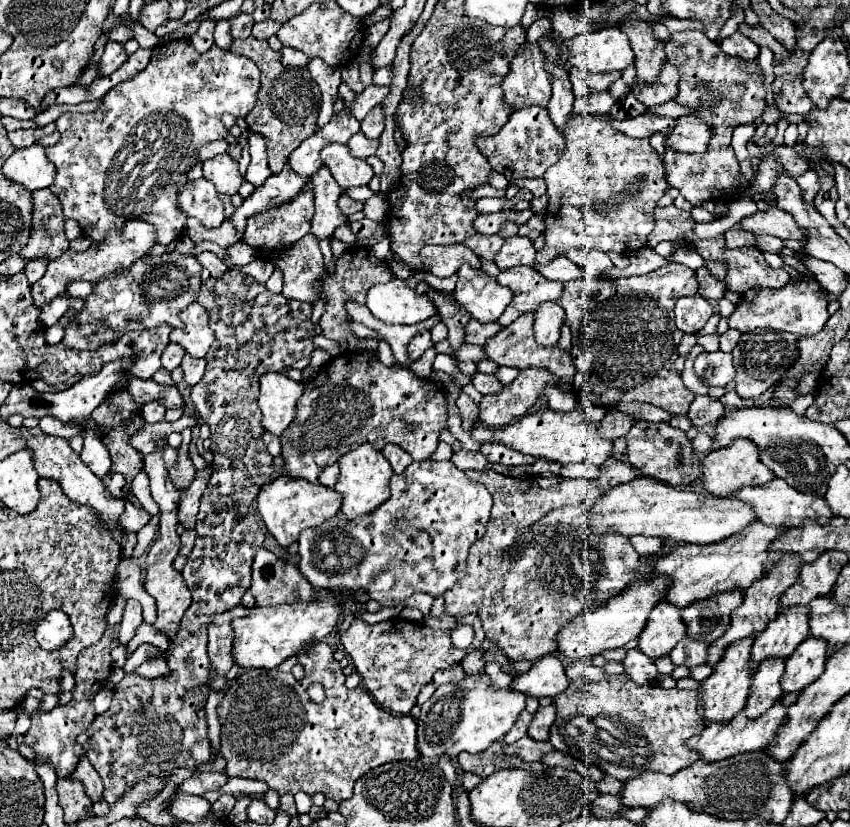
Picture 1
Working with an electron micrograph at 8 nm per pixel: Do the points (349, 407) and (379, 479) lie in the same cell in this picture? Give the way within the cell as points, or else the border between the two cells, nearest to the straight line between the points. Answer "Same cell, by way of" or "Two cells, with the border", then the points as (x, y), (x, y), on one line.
Two cells, with the border (337, 463), (341, 456), (344, 456), (351, 450), (355, 450), (355, 448), (364, 443), (372, 444), (372, 447), (381, 451)

